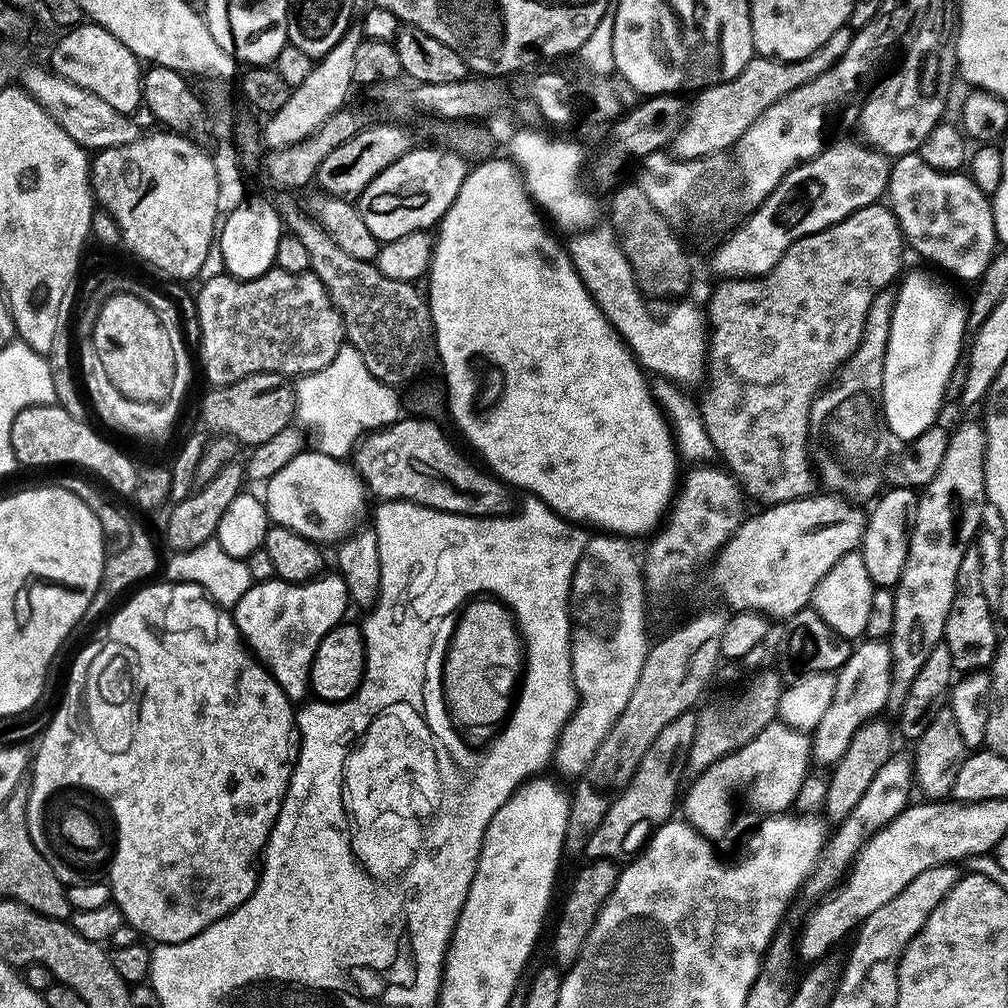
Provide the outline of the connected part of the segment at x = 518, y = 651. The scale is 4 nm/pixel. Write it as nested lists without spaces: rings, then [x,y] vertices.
[[[495,598],[469,599],[452,621],[446,646],[456,646],[456,656],[464,654],[466,648],[472,652],[472,664],[462,668],[462,672],[466,672],[464,692],[450,692],[450,712],[456,718],[462,718],[473,730],[479,730],[486,722],[498,720],[502,714],[514,710],[518,703],[514,698],[516,678],[526,676],[529,651],[522,647],[520,629],[511,611],[501,601]]]

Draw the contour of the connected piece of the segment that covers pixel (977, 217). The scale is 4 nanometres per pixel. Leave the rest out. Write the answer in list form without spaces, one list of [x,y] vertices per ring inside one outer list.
[[[919,154],[897,156],[891,161],[886,203],[892,209],[907,247],[911,251],[913,248],[922,259],[937,264],[942,271],[949,272],[960,280],[979,281],[998,251],[992,201],[982,190],[978,190],[971,175],[963,171],[939,172],[934,170],[934,166],[926,166]]]

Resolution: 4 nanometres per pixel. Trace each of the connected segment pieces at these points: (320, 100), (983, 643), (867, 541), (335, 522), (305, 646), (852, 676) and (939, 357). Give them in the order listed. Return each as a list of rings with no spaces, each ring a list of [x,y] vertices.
[[[356,26],[349,27],[346,35],[326,55],[313,63],[310,75],[302,81],[302,86],[291,89],[286,104],[264,120],[266,122],[262,140],[269,149],[289,148],[302,142],[307,136],[314,134],[318,126],[326,122],[326,118],[330,118],[347,105],[344,103],[348,100],[348,91],[353,91],[354,88],[354,50],[358,50],[361,39],[361,29]]]
[[[979,547],[966,550],[962,558],[962,566],[958,566],[958,582],[954,602],[950,606],[950,614],[946,618],[946,630],[942,641],[943,647],[950,650],[950,658],[954,662],[956,672],[967,674],[987,669],[996,656],[998,635],[992,625],[994,621],[994,604],[986,598],[982,590],[982,562]]]
[[[899,487],[890,489],[888,493],[885,491],[871,505],[872,512],[870,508],[864,526],[864,543],[858,549],[861,558],[866,562],[866,570],[873,585],[878,588],[892,588],[902,578],[902,570],[906,566],[908,539],[912,533],[912,523],[916,521],[920,496],[911,487]]]
[[[301,450],[294,459],[286,462],[286,466],[282,466],[282,470],[278,470],[278,474],[274,474],[274,478],[266,482],[265,488],[268,489],[262,492],[262,499],[273,525],[294,530],[294,534],[302,534],[302,538],[324,546],[343,540],[361,527],[360,519],[369,500],[364,482],[351,463],[335,460],[315,450]]]
[[[339,574],[321,575],[314,580],[307,580],[304,584],[291,584],[289,580],[273,578],[263,582],[253,583],[246,594],[231,609],[230,615],[236,621],[236,628],[244,643],[248,645],[253,656],[267,668],[274,682],[282,686],[282,690],[288,695],[289,700],[299,702],[310,692],[310,670],[314,662],[314,654],[322,642],[322,638],[331,628],[336,627],[345,619],[344,616],[350,609],[348,587],[344,577]]]
[[[864,638],[853,647],[850,658],[835,673],[833,702],[811,733],[812,759],[817,765],[835,766],[846,754],[850,738],[868,720],[885,711],[892,681],[892,649],[883,639]]]
[[[912,272],[908,277],[906,276],[899,281],[900,293],[897,294],[896,305],[892,308],[892,321],[888,324],[888,337],[886,337],[888,349],[884,363],[884,423],[887,431],[891,435],[893,432],[900,442],[918,438],[922,430],[931,428],[937,423],[936,415],[939,414],[944,400],[946,401],[952,371],[962,360],[962,349],[966,344],[964,327],[968,324],[963,302],[942,281],[935,280],[928,272]]]

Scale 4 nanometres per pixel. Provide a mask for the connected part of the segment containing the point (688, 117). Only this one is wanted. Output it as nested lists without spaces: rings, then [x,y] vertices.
[[[845,26],[834,30],[828,41],[822,42],[814,54],[806,54],[806,58],[797,60],[772,60],[769,56],[753,55],[750,62],[737,76],[726,82],[718,82],[709,88],[699,89],[696,96],[687,105],[680,128],[673,134],[670,143],[671,155],[678,160],[700,160],[712,158],[715,152],[724,152],[731,149],[742,138],[742,134],[760,115],[770,106],[782,98],[786,98],[798,86],[806,86],[806,82],[814,82],[818,74],[826,74],[842,54],[850,46],[854,32],[851,27]]]

